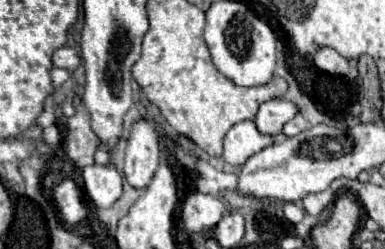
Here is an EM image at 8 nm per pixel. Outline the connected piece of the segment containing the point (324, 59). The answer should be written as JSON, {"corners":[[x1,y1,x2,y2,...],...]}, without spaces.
{"corners":[[322,47,316,51,314,65,330,75,348,75,348,61,330,47]]}

